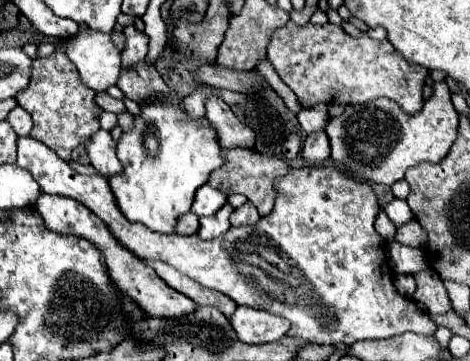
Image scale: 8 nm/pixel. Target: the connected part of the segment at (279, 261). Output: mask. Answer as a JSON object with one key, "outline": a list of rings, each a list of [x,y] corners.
{"outline":[[[32,137],[18,139],[16,165],[26,169],[44,193],[70,197],[88,207],[108,225],[112,235],[142,261],[164,261],[190,279],[198,281],[200,285],[228,295],[238,305],[282,315],[290,321],[290,331],[286,335],[294,335],[294,339],[306,339],[306,343],[318,345],[352,345],[362,339],[386,339],[402,335],[406,331],[414,331],[418,335],[434,335],[434,331],[438,329],[430,315],[418,309],[414,301],[398,295],[392,283],[392,269],[386,259],[386,241],[374,229],[374,219],[382,209],[378,205],[374,189],[370,187],[370,183],[356,181],[336,167],[322,165],[290,169],[290,175],[274,179],[276,201],[270,215],[260,217],[260,221],[250,227],[230,227],[218,239],[204,241],[198,239],[198,235],[162,235],[150,231],[148,227],[142,227],[142,223],[130,223],[120,213],[106,177],[78,175],[52,149]]]}

